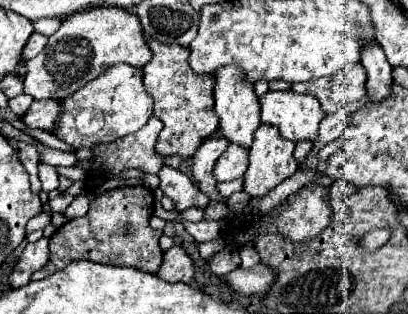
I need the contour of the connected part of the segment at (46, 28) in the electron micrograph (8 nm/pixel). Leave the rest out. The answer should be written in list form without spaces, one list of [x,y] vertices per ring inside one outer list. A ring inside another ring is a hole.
[[[50,17],[50,19],[38,19],[38,21],[32,21],[32,25],[34,25],[34,31],[36,31],[36,33],[42,33],[42,35],[50,37],[50,35],[60,27],[60,21]]]

